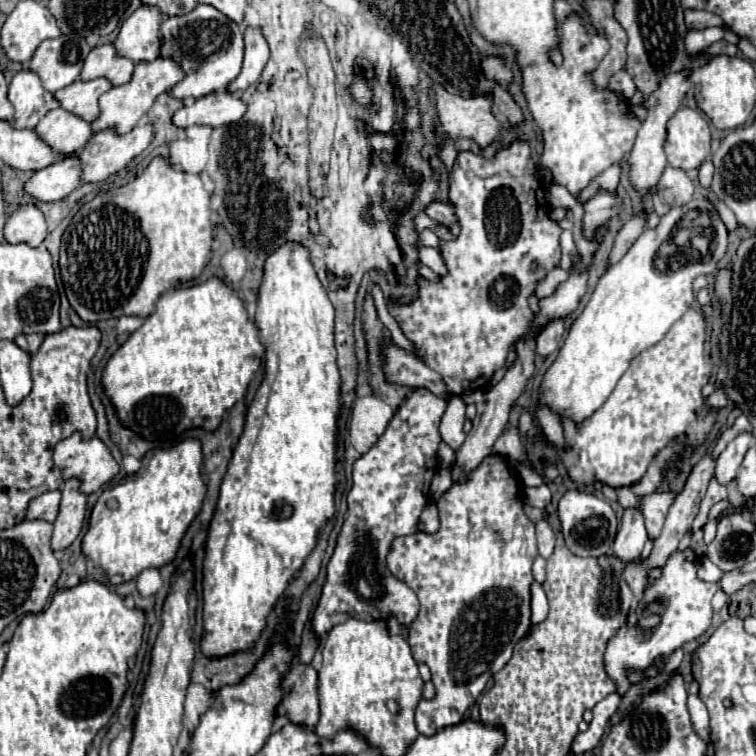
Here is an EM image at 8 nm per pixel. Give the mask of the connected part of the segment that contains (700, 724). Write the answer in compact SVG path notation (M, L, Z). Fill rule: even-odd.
M695 694L689 696L689 714L691 714L693 730L697 732L701 740L707 742L709 740L709 712L707 712L707 706Z

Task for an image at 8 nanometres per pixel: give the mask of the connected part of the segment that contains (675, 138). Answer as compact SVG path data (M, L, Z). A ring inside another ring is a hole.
M681 106L667 126L663 148L669 164L685 172L699 168L709 156L709 136L711 132L707 120L697 110Z

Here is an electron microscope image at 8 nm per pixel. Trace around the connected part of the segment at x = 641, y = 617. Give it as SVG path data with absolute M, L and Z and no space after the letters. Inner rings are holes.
M693 548L677 550L669 556L661 570L661 576L647 586L643 600L635 608L635 626L623 626L607 644L605 670L617 682L617 690L623 696L629 690L627 670L643 670L655 662L657 656L673 654L685 642L699 638L711 626L711 598L719 586L697 578L697 554Z

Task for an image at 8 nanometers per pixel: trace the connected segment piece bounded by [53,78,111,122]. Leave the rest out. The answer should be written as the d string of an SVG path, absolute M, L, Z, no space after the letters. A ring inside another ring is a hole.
M105 78L97 80L77 80L69 84L67 88L61 88L53 94L57 98L59 106L63 110L69 110L71 114L77 114L79 118L85 118L85 122L93 122L99 114L99 96L107 92L111 84Z

